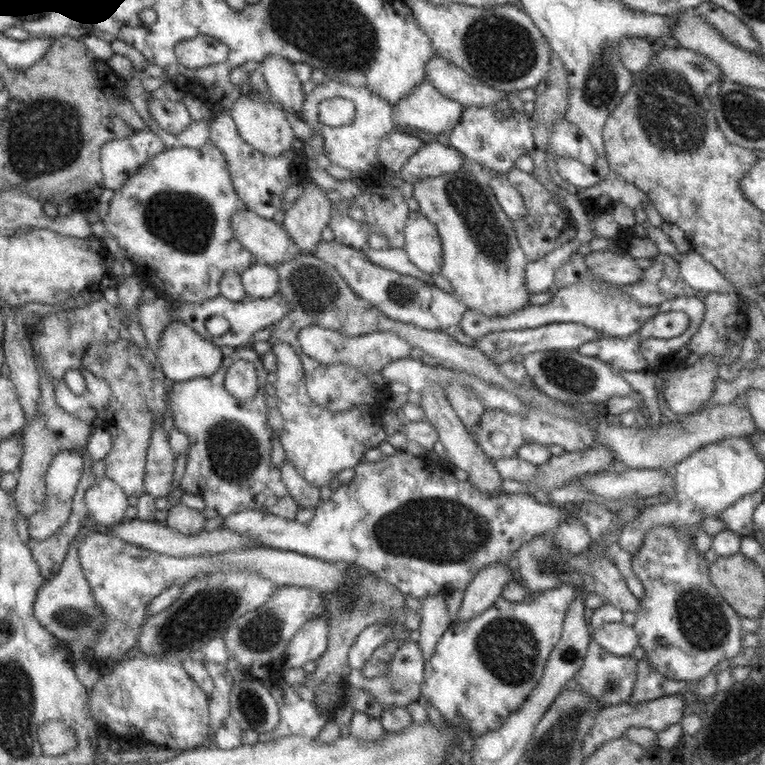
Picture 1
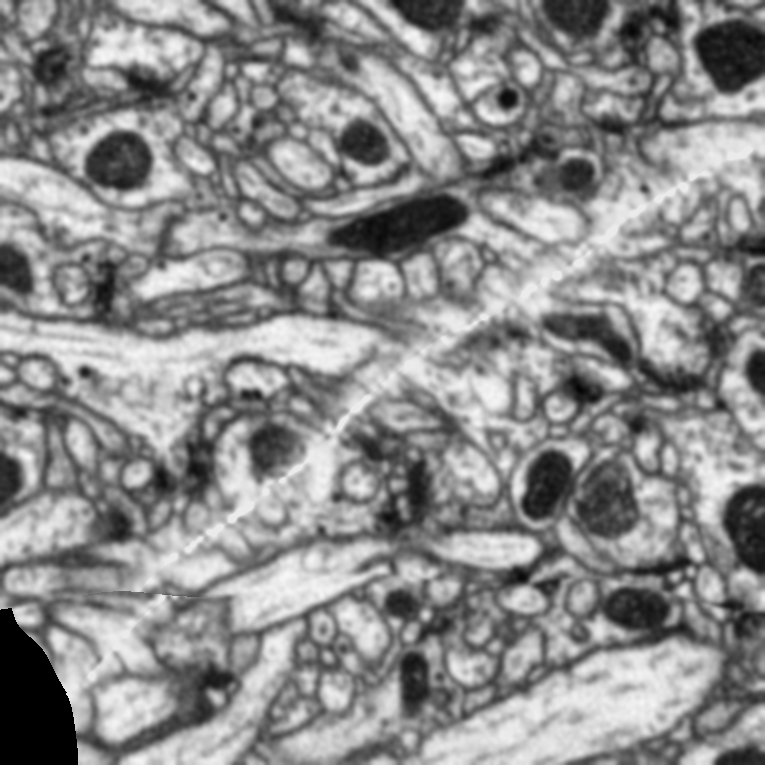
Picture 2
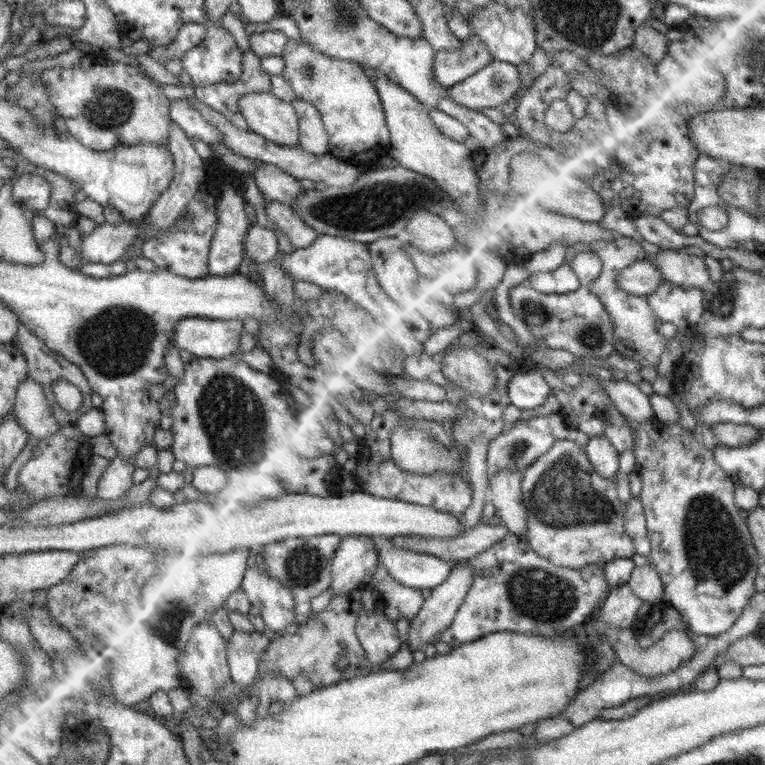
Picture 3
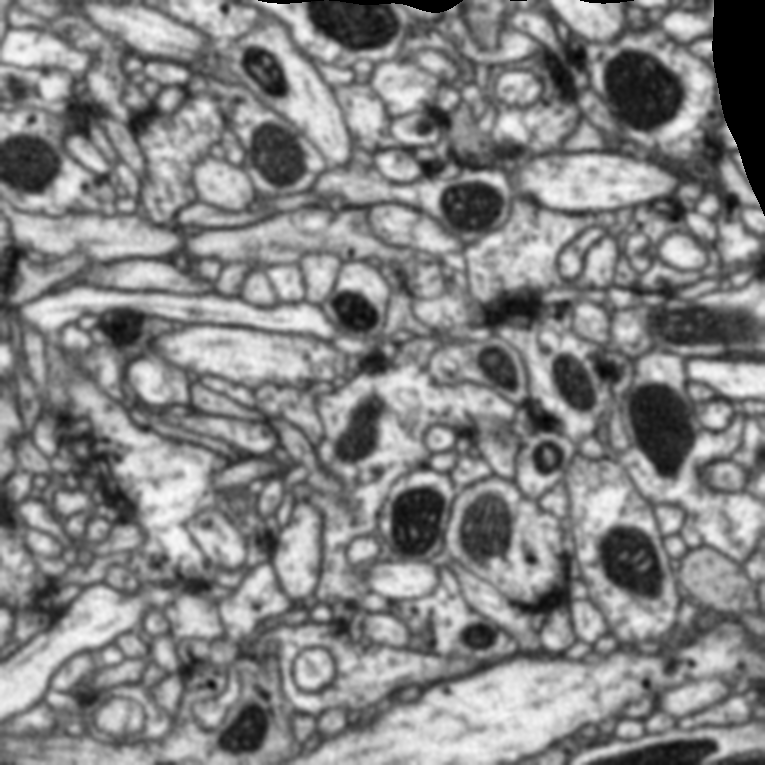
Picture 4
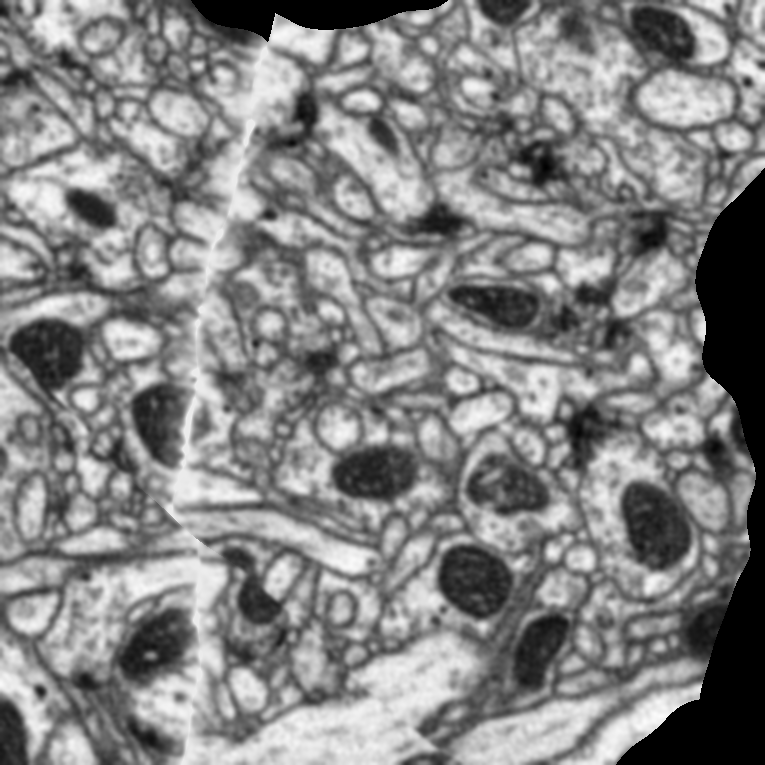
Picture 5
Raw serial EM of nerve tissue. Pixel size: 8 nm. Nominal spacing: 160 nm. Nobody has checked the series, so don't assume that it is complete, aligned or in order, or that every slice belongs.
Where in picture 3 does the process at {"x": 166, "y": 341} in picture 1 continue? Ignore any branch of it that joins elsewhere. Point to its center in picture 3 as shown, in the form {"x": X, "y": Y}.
{"x": 204, "y": 338}

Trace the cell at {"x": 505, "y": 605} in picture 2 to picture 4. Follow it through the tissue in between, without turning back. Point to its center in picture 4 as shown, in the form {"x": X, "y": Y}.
{"x": 382, "y": 628}

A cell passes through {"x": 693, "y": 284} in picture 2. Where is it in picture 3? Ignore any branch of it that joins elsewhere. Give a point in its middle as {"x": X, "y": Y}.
{"x": 641, "y": 278}

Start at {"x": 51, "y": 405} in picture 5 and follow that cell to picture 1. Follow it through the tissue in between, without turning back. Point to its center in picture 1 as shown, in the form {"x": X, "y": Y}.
{"x": 137, "y": 400}

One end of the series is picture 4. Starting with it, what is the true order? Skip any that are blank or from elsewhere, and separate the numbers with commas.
4, 2, 3, 5, 1

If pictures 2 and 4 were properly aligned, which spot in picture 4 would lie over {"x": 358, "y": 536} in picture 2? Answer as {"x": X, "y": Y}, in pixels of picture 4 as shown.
{"x": 236, "y": 556}

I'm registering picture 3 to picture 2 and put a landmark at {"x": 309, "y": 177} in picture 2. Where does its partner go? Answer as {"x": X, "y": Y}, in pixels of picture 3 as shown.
{"x": 289, "y": 143}

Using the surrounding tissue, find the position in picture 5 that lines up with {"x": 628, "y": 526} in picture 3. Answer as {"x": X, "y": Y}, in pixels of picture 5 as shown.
{"x": 562, "y": 502}

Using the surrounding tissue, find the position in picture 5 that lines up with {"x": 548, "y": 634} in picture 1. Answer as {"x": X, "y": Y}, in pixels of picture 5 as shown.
{"x": 509, "y": 564}

